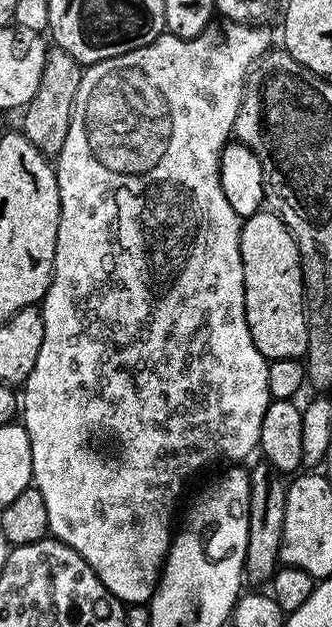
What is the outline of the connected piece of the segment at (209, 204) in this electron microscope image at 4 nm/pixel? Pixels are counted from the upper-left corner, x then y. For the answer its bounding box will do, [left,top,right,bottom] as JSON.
[22,21,270,605]

